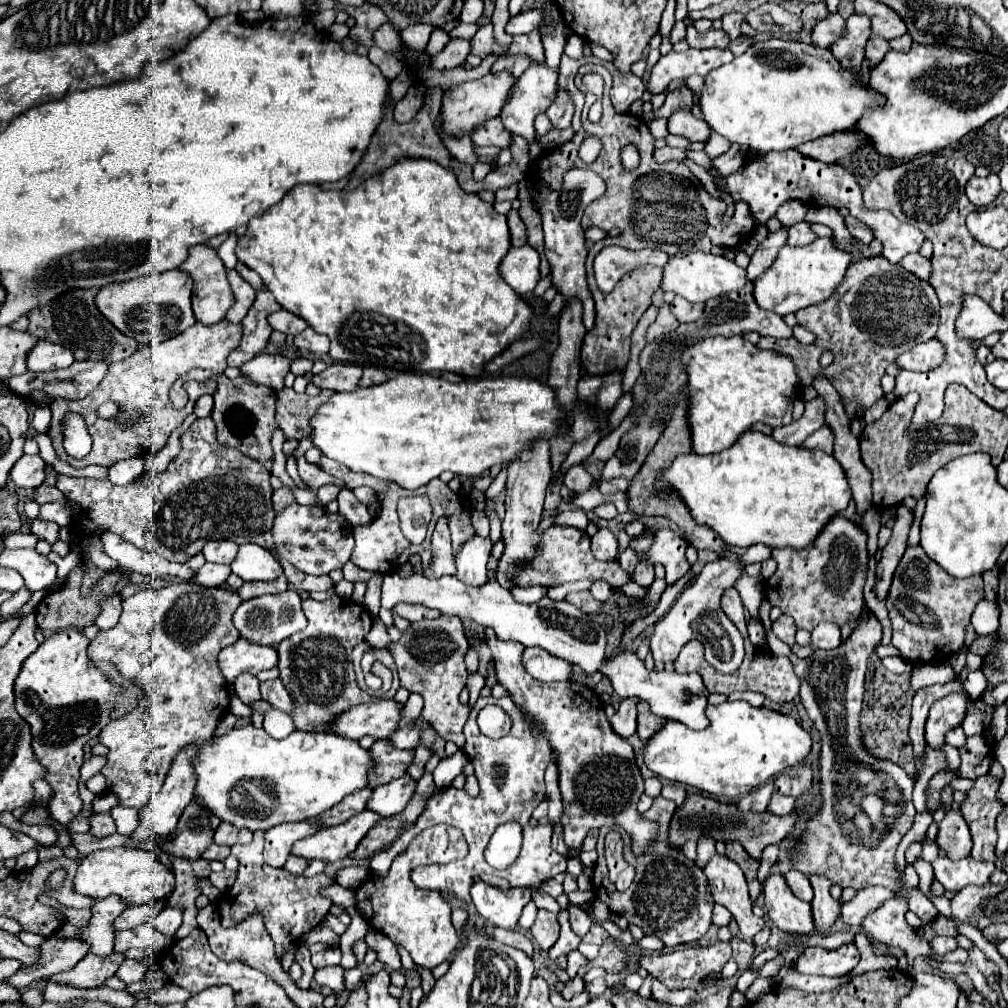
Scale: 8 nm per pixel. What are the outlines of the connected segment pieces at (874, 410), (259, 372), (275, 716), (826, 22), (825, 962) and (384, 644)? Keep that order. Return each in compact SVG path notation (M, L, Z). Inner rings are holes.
M880 398L874 406L870 406L870 410L866 410L866 414L864 414L866 424L876 422L876 420L886 412L886 408L888 408L888 406L890 406L890 402L886 402L886 398Z
M258 354L250 362L240 366L240 374L252 384L264 384L276 392L284 388L284 376L290 372L290 360L280 354Z
M269 710L263 714L262 728L272 736L272 738L286 738L290 736L296 728L294 722L288 714L280 712L280 710Z
M834 14L816 24L812 40L816 46L830 48L838 38L842 38L842 30L846 30L846 20L840 14Z
M846 944L838 950L826 948L806 948L802 958L796 962L796 970L802 974L820 974L820 976L842 976L856 968L860 962L860 952L854 944Z
M378 617L373 620L372 628L365 637L365 642L377 648L387 648L390 643L387 628Z

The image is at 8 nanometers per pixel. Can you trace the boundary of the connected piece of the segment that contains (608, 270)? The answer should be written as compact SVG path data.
M608 246L594 260L596 282L598 282L598 288L608 294L618 284L618 278L622 278L626 272L630 272L642 264L664 266L666 262L668 262L668 254L662 250L646 248L640 252L630 252L620 246Z

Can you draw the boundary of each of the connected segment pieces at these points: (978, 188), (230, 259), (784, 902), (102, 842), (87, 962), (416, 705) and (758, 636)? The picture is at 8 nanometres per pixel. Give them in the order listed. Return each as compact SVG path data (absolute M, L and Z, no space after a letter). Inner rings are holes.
M990 172L986 178L972 176L966 182L966 196L976 206L990 206L998 196L998 192L1000 192L1000 178L994 172Z
M230 235L219 247L218 255L227 269L235 268L238 260L235 255L235 247L238 241L236 235Z
M770 874L762 882L762 894L766 900L766 912L780 930L808 934L814 928L810 904L792 894L782 874Z
M89 832L78 834L70 834L74 846L78 848L79 857L88 855L98 849L109 849L114 846L122 846L128 842L128 836L122 836L122 834L110 834L110 836L104 836L104 838L95 838L91 836Z
M86 954L72 970L54 974L52 982L64 982L76 988L96 988L106 982L106 978L114 976L118 966L124 962L124 954L110 954L106 958L98 958L96 954Z
M410 694L408 702L406 702L404 708L402 708L402 722L398 724L398 728L406 728L410 722L414 722L414 720L418 718L420 710L422 710L422 696Z
M751 618L750 621L748 622L748 635L751 643L756 647L760 648L763 647L765 644L765 629L763 625L757 621L754 618Z

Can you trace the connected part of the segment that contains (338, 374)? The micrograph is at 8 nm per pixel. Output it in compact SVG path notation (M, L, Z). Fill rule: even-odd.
M330 364L324 372L314 376L314 384L318 388L328 388L334 392L350 392L358 388L358 380L362 376L362 368L356 364Z

